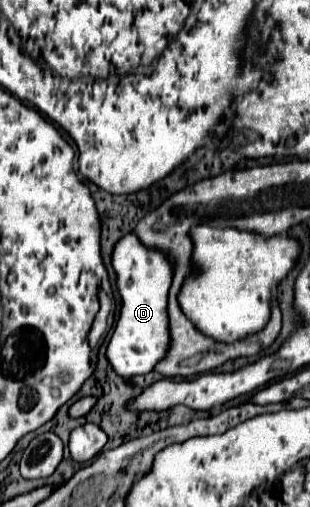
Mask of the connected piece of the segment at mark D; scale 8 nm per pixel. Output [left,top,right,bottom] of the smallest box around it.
[107,233,173,377]

